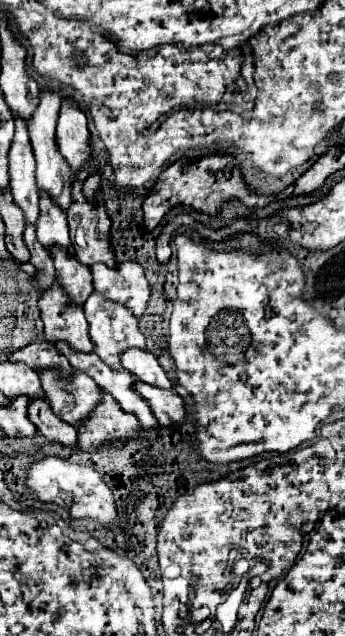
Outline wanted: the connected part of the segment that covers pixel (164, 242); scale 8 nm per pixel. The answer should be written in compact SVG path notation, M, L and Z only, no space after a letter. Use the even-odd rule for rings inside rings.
M170 222L170 224L164 226L160 238L156 240L156 258L158 258L158 262L164 262L166 264L170 260L170 254L172 254L170 240L172 240L172 236L174 236L174 224Z

